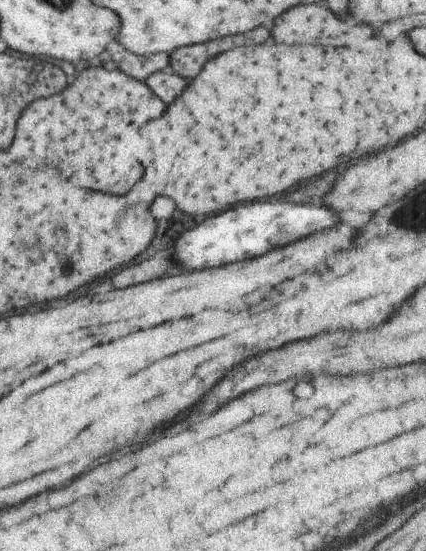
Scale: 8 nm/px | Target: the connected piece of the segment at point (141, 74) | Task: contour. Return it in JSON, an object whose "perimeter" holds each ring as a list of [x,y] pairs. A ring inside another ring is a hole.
{"perimeter":[[[110,43],[108,45],[110,53],[112,53],[112,61],[118,65],[118,69],[122,69],[124,73],[136,77],[138,81],[144,81],[150,73],[156,73],[156,71],[168,69],[169,61],[166,53],[160,53],[160,55],[150,55],[150,57],[138,57],[138,55],[132,55],[128,51],[124,51],[118,43]]]}

